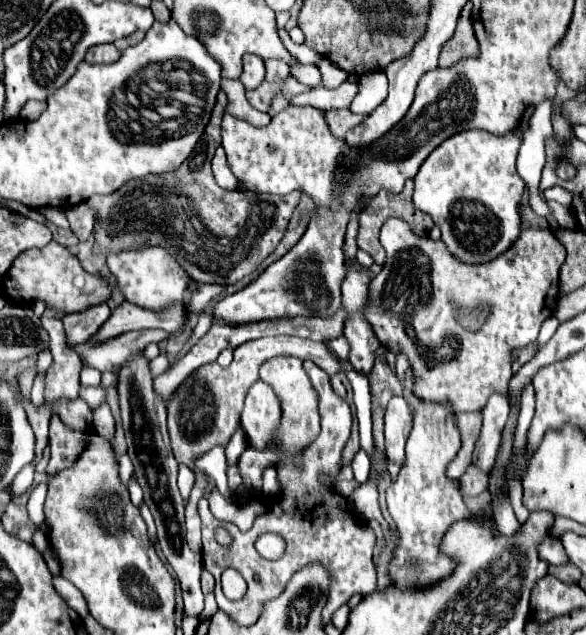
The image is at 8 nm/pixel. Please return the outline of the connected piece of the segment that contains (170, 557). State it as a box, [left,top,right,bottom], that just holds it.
[118,353,204,617]

